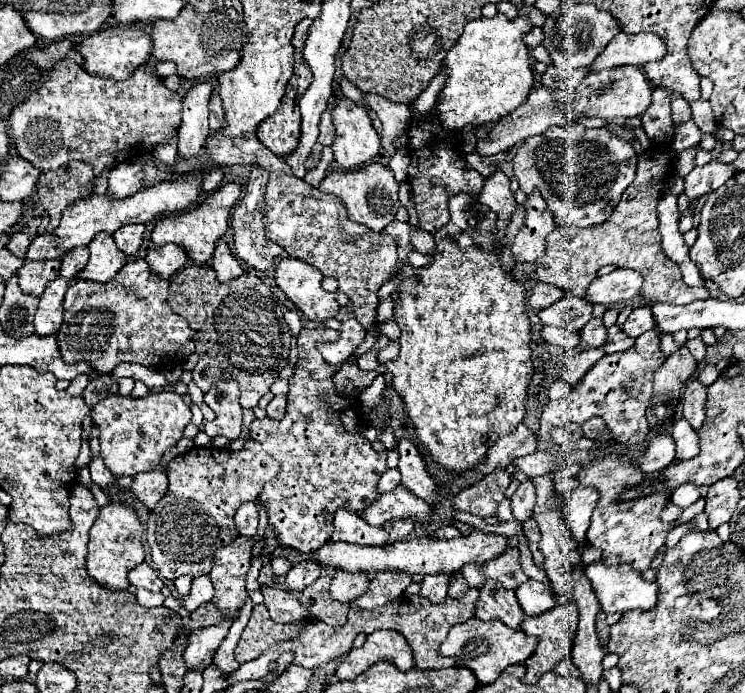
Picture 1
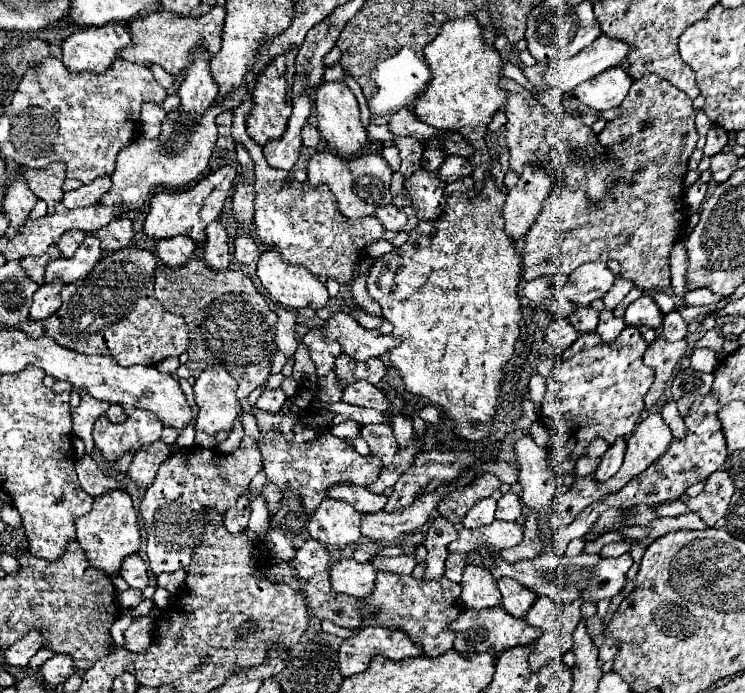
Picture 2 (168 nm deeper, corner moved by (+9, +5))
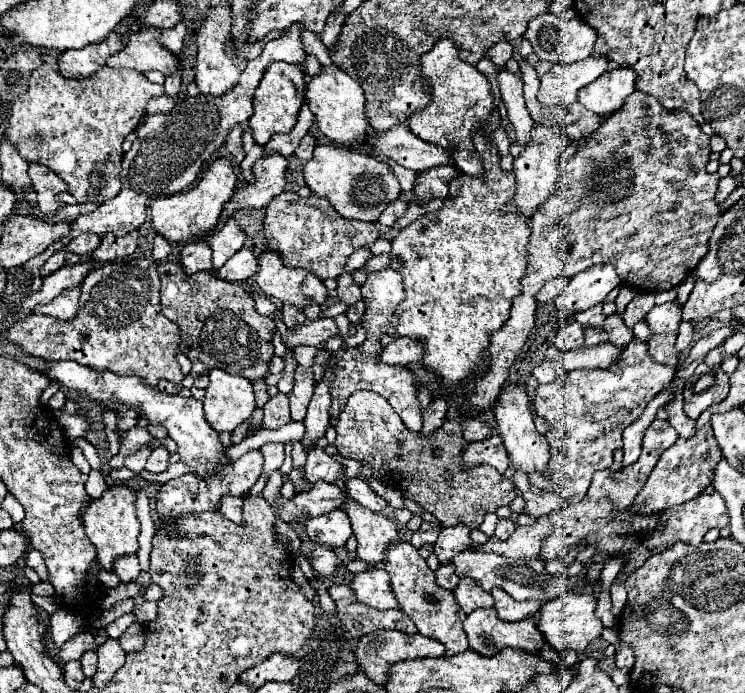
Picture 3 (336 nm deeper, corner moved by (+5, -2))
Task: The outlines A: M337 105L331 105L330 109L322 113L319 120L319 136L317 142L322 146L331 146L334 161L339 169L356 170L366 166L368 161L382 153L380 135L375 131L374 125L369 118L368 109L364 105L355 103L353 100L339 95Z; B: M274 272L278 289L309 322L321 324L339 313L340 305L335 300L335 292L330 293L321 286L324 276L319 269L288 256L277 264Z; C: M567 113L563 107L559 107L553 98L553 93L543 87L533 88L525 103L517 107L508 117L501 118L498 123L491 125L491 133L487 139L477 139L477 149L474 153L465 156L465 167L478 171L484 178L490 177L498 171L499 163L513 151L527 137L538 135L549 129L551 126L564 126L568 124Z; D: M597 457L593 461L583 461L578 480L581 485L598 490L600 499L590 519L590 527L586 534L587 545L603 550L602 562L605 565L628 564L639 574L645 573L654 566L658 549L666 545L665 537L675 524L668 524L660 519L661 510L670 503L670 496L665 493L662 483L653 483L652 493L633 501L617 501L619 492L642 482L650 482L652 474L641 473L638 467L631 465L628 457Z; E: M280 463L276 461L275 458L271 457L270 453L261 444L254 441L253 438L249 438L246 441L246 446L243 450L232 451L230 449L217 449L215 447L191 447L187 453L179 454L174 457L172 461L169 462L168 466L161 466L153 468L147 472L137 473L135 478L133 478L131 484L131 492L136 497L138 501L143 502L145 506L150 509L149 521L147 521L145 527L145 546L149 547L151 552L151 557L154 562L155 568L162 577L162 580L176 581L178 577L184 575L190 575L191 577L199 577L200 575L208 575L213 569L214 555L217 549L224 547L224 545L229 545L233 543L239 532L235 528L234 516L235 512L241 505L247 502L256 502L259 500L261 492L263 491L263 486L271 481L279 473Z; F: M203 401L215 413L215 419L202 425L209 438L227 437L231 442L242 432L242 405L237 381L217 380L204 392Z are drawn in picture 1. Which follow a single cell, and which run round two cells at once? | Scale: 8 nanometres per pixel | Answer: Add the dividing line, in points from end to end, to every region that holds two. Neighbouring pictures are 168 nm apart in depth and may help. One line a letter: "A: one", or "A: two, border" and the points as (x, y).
A: two, border (330, 109), (330, 116), (334, 127), (334, 139), (331, 145)
B: one
C: two, border (476, 151), (481, 156), (490, 156), (502, 150), (508, 151)
D: one
E: two, border (165, 466), (167, 487), (164, 495), (151, 510)
F: one

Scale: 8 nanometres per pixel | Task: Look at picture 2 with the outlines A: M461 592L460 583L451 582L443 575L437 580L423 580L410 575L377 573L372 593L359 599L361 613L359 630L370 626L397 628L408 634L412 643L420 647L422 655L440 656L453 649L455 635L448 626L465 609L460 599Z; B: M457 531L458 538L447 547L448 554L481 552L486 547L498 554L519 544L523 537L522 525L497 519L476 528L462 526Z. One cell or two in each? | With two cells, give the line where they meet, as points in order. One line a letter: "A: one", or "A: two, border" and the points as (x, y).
A: one
B: one

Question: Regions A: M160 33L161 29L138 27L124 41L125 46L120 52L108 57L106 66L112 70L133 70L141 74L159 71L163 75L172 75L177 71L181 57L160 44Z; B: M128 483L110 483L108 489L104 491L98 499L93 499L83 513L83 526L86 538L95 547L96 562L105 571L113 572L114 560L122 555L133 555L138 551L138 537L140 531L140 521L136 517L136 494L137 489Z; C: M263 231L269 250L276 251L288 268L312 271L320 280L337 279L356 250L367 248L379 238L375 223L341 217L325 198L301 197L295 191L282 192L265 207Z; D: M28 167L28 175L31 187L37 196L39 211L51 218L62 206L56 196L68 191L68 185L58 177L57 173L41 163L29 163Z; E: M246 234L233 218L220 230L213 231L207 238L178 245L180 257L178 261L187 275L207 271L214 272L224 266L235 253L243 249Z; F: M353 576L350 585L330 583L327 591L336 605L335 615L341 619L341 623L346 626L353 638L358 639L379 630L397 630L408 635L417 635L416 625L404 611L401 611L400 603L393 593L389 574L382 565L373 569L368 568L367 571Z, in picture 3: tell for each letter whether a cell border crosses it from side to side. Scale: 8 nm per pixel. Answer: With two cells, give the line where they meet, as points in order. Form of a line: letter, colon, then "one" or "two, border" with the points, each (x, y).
A: one
B: one
C: one
D: one
E: two, border (206, 239), (212, 252), (211, 262), (214, 270)
F: two, border (350, 585), (350, 588), (360, 602), (380, 610), (388, 610), (390, 608), (400, 610)

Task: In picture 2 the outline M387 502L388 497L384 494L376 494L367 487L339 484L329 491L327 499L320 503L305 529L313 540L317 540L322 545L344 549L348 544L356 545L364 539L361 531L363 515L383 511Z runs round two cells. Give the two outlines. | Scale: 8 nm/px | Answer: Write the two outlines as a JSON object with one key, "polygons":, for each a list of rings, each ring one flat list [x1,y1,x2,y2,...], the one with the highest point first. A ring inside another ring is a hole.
{"polygons":[[[339,484,333,487,328,497,350,504,362,515,383,511,388,502,388,497,384,494,376,494,367,487,353,487,351,484]],[[327,497,305,529,322,545,344,549,348,544,356,545,364,539,362,520,363,515,350,504]]]}

